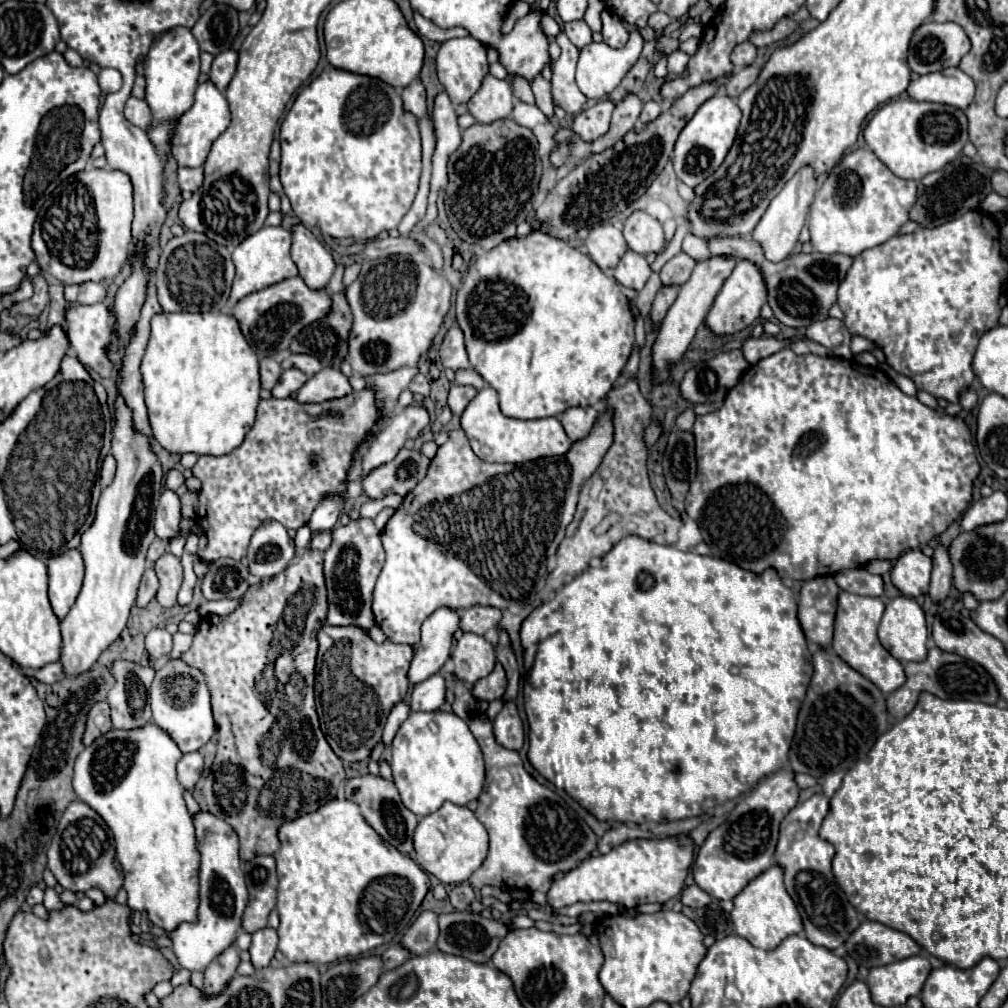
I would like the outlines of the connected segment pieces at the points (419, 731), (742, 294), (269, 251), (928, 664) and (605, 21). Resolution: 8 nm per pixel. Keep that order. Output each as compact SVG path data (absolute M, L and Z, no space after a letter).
M412 711L392 743L392 777L402 803L424 817L440 809L444 801L466 805L476 799L484 783L484 761L468 723L454 713Z
M738 261L730 277L724 281L720 293L716 295L716 301L706 315L706 325L714 335L734 335L750 327L758 319L764 301L766 301L766 285L762 281L760 271L750 261Z
M262 227L258 233L246 237L232 253L232 261L236 265L236 277L230 297L238 301L248 293L266 289L288 277L296 277L298 269L290 257L290 245L292 245L292 233L282 227Z
M932 647L928 651L926 661L906 663L904 671L906 671L906 683L886 697L888 711L894 717L908 715L914 709L914 705L918 703L918 697L922 691L928 691L940 699L968 699L968 701L980 701L986 705L996 705L1000 699L994 679L986 673L986 669L982 669L982 665L978 665L966 657L960 657L956 653L942 651L938 647Z
M604 9L600 13L600 19L602 19L604 43L608 43L614 49L620 49L622 45L626 45L626 41L628 41L628 29L626 29L626 25L610 9Z

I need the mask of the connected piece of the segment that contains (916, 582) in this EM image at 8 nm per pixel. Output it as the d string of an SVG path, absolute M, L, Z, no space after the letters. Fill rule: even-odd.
M920 549L906 551L892 567L890 577L894 587L906 597L920 597L928 593L932 561Z

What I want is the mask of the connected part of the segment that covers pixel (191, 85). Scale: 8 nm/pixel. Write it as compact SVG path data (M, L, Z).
M174 27L162 37L154 41L150 47L146 61L144 61L144 75L146 75L146 103L152 109L152 123L148 127L150 141L156 145L158 155L164 155L170 151L168 141L170 141L170 131L174 119L178 119L184 111L190 109L194 103L194 91L198 85L198 75L200 75L200 49L198 43L188 27Z

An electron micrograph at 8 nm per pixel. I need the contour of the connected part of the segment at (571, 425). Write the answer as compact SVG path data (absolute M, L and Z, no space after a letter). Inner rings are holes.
M570 407L560 415L560 423L566 435L570 437L570 441L584 439L594 427L596 419L598 419L598 411L594 407Z

